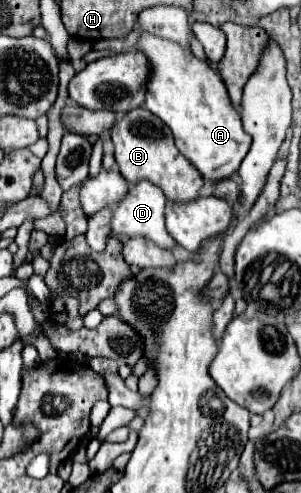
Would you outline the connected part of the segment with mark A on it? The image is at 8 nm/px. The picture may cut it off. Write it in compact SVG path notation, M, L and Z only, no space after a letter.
M144 34L138 40L138 50L148 56L154 68L148 80L146 108L170 126L178 150L190 160L204 180L216 184L232 178L248 154L252 140L244 132L240 112L232 106L218 72L210 64L198 60L192 52L184 52L180 44L160 40L158 36Z

